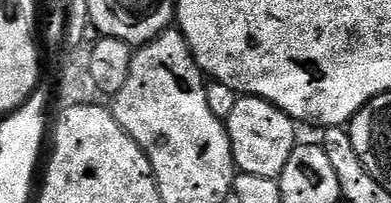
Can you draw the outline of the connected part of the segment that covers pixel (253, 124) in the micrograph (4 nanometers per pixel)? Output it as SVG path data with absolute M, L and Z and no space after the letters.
M237 96L234 111L230 111L226 128L232 148L232 161L237 170L246 175L279 178L298 144L297 122L287 117L279 107L261 97Z

